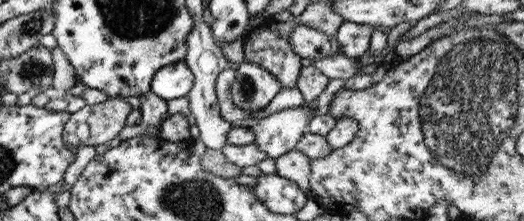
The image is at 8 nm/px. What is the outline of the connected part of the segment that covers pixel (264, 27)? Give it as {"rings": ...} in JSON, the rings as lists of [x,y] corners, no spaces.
{"rings":[[[269,18],[251,28],[243,39],[244,61],[258,64],[263,70],[272,74],[280,82],[282,90],[296,86],[299,71],[301,70],[301,58],[292,50],[289,43],[289,34],[291,34],[291,30],[294,30],[296,25],[297,23],[293,21],[279,22]]]}

